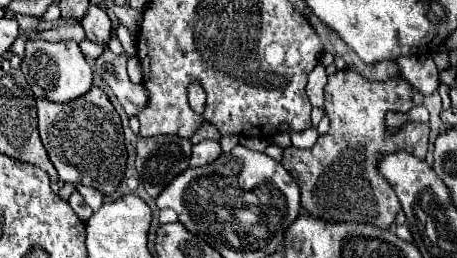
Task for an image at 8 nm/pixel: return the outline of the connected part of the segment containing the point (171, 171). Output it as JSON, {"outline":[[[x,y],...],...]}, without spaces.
{"outline":[[[176,135],[138,139],[136,171],[148,195],[156,197],[176,175],[190,167],[190,147],[190,139]]]}

